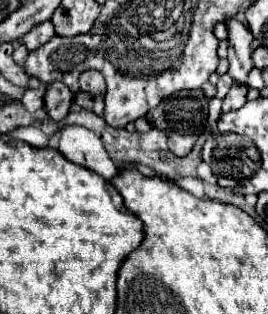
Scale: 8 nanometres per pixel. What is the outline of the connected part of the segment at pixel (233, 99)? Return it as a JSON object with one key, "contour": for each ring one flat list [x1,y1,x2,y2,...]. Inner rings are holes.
{"contour":[[233,84,231,90,227,92,227,96,223,98,223,112,241,108,241,106,245,104,245,94,247,94,247,86,237,86,237,84]]}

